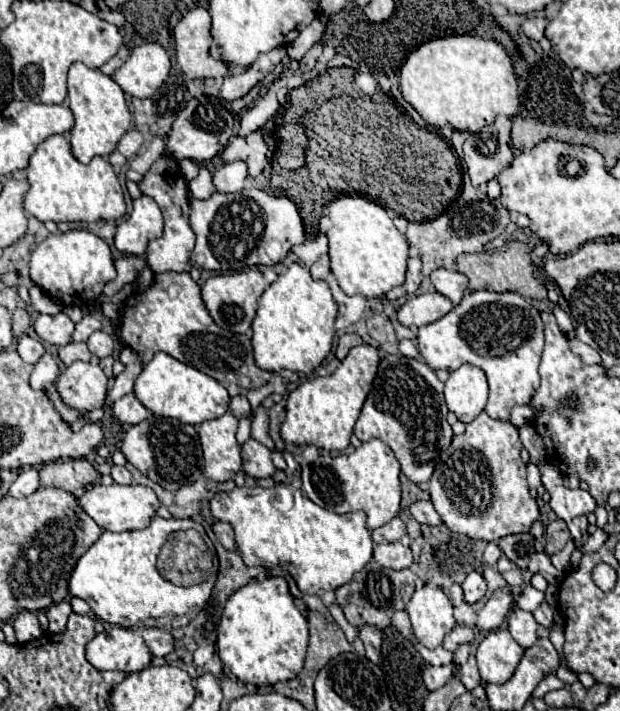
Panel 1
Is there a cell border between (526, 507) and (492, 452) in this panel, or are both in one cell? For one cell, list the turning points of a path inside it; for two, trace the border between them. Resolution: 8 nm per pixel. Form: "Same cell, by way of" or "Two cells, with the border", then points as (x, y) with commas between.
Same cell, by way of (524, 498), (501, 483)

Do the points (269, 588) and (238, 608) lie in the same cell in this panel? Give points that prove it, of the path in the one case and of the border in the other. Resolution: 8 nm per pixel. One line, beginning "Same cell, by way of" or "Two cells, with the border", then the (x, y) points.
Same cell, by way of (261, 594), (249, 592), (233, 606)

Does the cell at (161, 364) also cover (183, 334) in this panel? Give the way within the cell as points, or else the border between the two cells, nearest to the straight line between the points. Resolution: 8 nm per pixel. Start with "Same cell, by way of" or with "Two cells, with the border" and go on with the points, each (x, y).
Two cells, with the border (143, 365), (150, 363), (156, 353), (164, 352), (174, 357), (174, 359), (178, 359), (184, 365), (189, 365), (204, 373)

